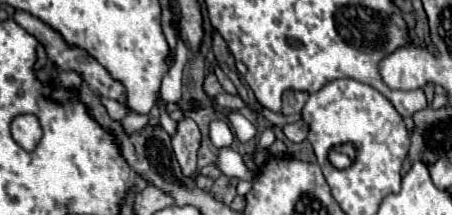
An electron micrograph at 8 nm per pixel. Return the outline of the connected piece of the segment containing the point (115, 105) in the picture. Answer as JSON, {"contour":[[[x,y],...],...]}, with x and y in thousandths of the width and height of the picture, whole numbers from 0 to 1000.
{"contour":[[[223,460],[223,470],[228,470],[228,488],[237,498],[246,553],[272,553],[272,544],[281,544],[285,526],[294,526],[290,507],[281,507],[277,488],[268,488],[263,470],[246,470],[246,460]]]}

